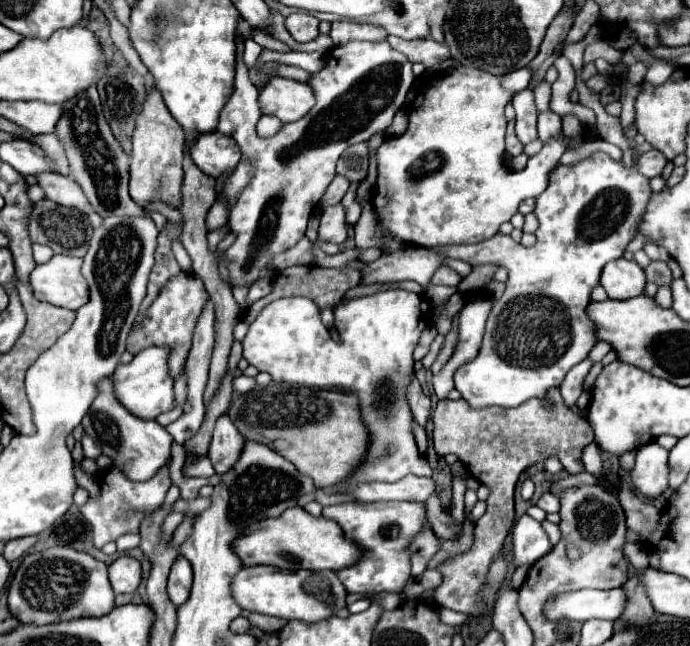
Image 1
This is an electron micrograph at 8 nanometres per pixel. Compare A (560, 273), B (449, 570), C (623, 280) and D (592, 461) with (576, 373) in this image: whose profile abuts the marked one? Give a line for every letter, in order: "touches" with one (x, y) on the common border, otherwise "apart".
A: touches (570, 369)
B: touches (563, 398)
C: apart
D: apart

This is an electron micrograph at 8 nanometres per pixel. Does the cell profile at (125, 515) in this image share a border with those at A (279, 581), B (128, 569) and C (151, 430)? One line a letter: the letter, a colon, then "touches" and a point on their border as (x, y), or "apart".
A: apart
B: apart
C: touches (136, 480)

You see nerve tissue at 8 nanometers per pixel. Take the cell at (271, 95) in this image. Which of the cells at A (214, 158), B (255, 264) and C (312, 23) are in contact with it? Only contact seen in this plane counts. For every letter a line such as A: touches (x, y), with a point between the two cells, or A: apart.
A: apart
B: touches (309, 110)
C: apart

